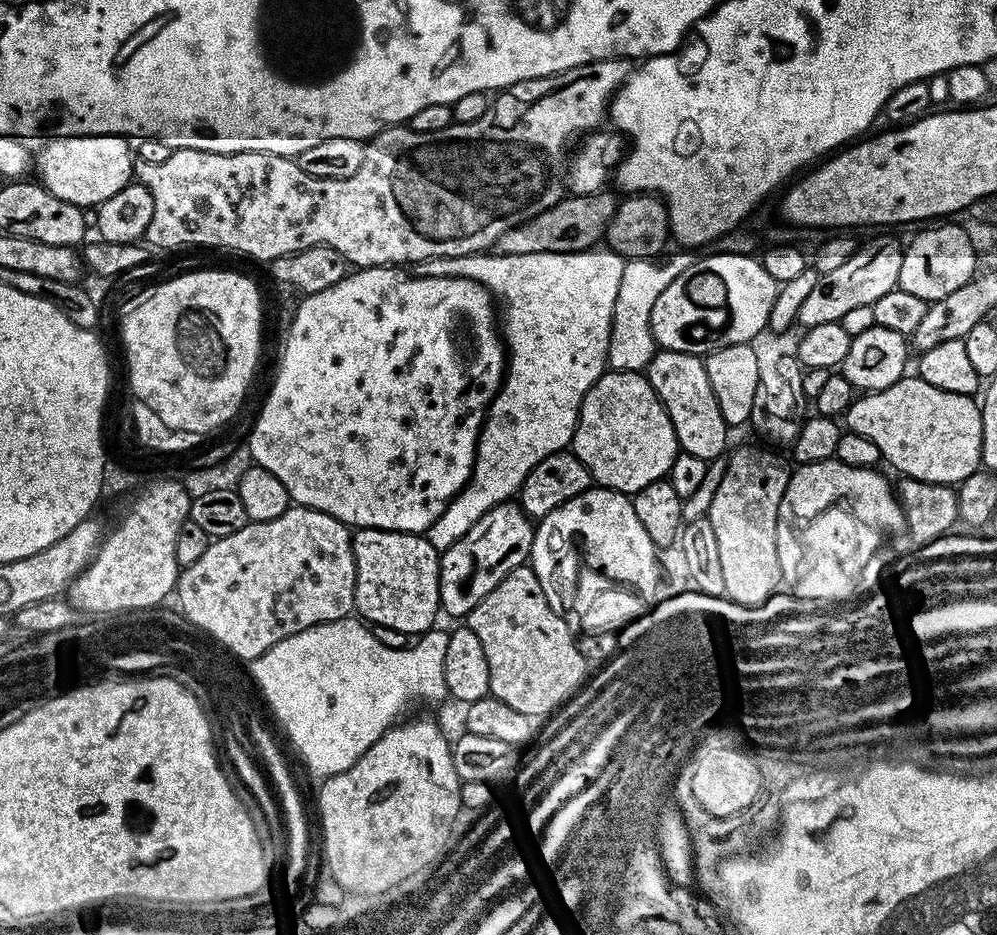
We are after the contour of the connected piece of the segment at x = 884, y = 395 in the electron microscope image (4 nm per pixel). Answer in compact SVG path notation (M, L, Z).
M905 375L886 390L853 399L842 420L847 431L870 438L870 442L878 446L881 457L889 460L901 477L959 486L981 467L979 403L971 396L938 390L938 386L930 386L930 382L921 380L919 375Z

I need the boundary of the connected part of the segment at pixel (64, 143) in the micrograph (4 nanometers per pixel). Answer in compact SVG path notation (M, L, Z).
M57 136L41 144L34 156L35 175L62 202L88 210L133 183L134 148L123 136Z

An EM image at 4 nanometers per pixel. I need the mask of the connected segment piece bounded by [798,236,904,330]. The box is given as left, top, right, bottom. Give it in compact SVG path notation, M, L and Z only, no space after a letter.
M880 236L869 244L861 243L855 254L846 258L838 270L823 273L812 293L802 302L802 310L798 317L801 329L822 326L822 322L834 322L842 319L849 310L857 306L872 305L882 298L882 294L890 294L890 290L897 288L902 274L902 258L904 248L896 240L888 236Z

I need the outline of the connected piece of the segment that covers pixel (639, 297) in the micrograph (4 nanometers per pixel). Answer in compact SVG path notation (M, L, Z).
M678 250L662 264L655 259L627 260L623 266L621 285L618 286L618 296L615 299L614 314L612 315L610 346L608 347L607 365L618 372L645 371L648 364L658 351L658 345L653 337L650 326L650 314L654 303L679 274L688 270L697 259L690 250Z

